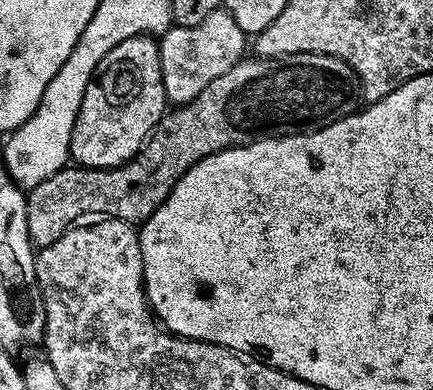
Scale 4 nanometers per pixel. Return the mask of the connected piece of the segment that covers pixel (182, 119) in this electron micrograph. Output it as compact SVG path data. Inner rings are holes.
M293 53L276 59L244 57L237 65L233 65L233 69L229 69L229 73L221 73L217 81L205 85L205 89L201 89L193 101L180 103L168 110L154 131L147 136L143 148L128 163L109 169L68 165L53 173L53 177L41 181L41 185L30 188L26 192L29 237L36 248L53 245L53 241L57 241L82 220L79 219L82 215L120 219L132 225L142 225L163 205L173 185L190 167L195 167L197 161L218 151L230 151L244 147L246 143L270 139L276 135L301 135L305 129L330 127L333 121L347 118L353 110L351 87L353 91L353 72L349 64L325 53Z

